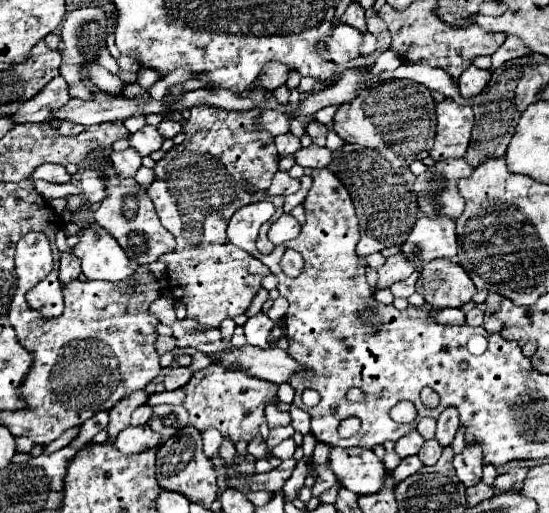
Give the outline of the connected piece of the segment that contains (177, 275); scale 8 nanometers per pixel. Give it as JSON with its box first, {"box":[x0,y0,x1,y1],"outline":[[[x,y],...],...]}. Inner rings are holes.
{"box":[148,105,278,327],"outline":[[[196,105],[194,109],[190,109],[190,119],[184,123],[184,143],[170,149],[166,157],[156,163],[156,181],[148,187],[148,197],[152,199],[162,225],[176,237],[178,245],[174,253],[166,253],[160,257],[168,267],[166,275],[170,291],[176,295],[178,301],[186,305],[188,317],[196,319],[202,325],[220,327],[224,319],[242,315],[250,307],[258,289],[262,287],[262,277],[270,273],[264,263],[260,263],[244,249],[232,245],[226,237],[226,225],[230,217],[244,205],[266,201],[268,195],[264,191],[270,187],[272,177],[278,171],[278,153],[274,146],[274,137],[254,126],[254,120],[261,112],[258,107],[250,111],[226,111],[214,109],[210,105]],[[246,181],[258,187],[258,193],[246,193]]]}

